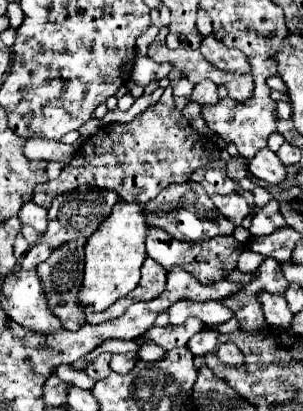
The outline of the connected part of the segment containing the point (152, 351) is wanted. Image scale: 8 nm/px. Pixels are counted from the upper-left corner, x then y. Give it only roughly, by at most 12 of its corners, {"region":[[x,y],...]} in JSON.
{"region":[[144,344],[140,360],[154,362],[164,358],[164,350],[154,344]]}

